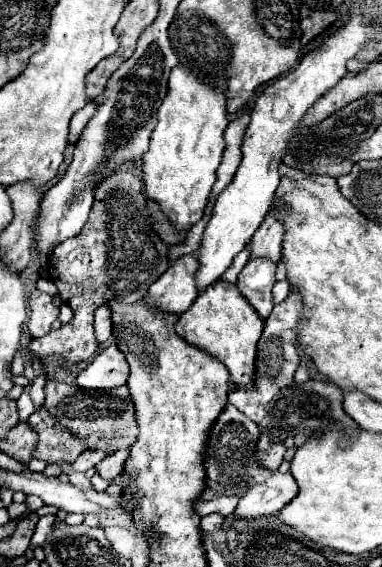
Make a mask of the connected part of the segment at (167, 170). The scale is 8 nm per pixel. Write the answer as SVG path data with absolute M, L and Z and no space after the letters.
M175 66L169 76L169 92L159 106L159 122L151 134L149 150L143 154L145 194L155 200L161 212L179 232L189 230L203 216L215 184L215 170L225 150L223 130L229 124L225 96L221 90L199 80L197 74Z

